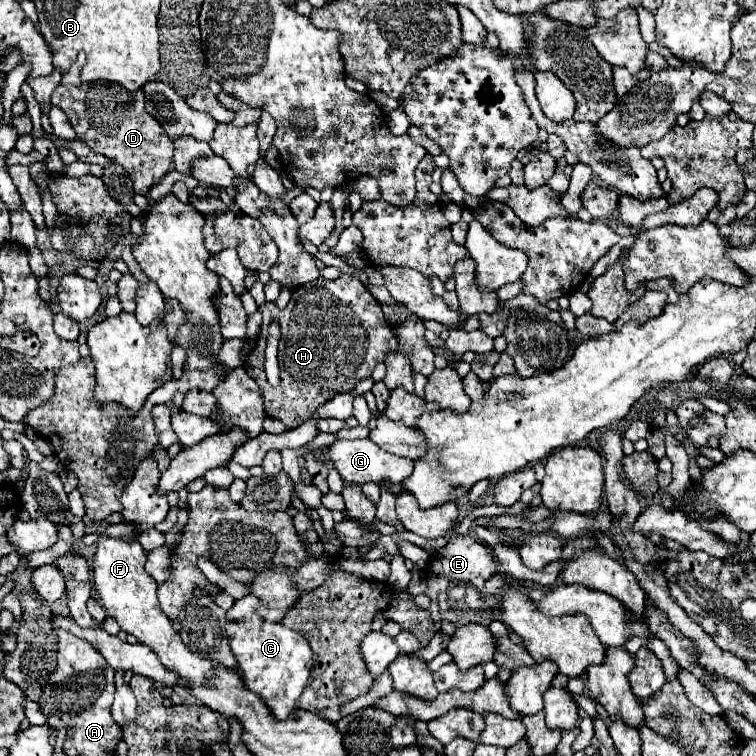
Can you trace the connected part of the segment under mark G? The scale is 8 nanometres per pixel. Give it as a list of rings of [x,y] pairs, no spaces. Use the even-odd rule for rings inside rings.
[[[370,438],[364,440],[336,440],[330,446],[330,460],[334,468],[340,472],[342,480],[348,484],[366,484],[366,482],[380,482],[390,480],[392,484],[406,480],[412,474],[412,460],[402,458],[396,454],[388,454],[382,448],[378,448]]]

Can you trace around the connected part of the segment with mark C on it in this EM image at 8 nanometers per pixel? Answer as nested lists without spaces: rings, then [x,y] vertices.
[[[250,594],[236,600],[226,612],[226,634],[244,688],[258,694],[276,720],[284,720],[296,708],[296,700],[308,684],[312,670],[312,650],[302,634],[286,628],[284,624],[264,622],[256,612],[258,604],[260,600]]]

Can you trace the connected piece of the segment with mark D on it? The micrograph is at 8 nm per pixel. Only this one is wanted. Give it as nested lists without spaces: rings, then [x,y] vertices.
[[[84,54],[62,76],[52,94],[52,104],[58,104],[68,116],[68,122],[76,130],[78,138],[96,154],[104,154],[112,162],[126,168],[134,182],[136,194],[148,194],[148,190],[172,170],[174,145],[159,122],[144,110],[142,90],[128,92],[120,84],[112,82],[80,82],[80,68]]]

